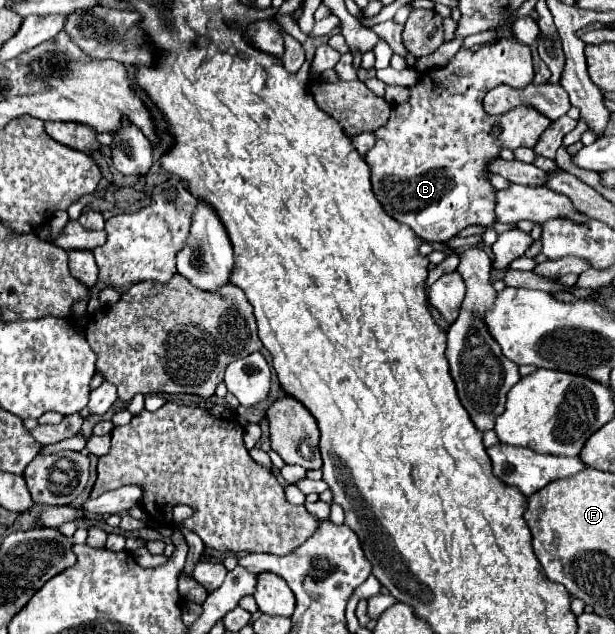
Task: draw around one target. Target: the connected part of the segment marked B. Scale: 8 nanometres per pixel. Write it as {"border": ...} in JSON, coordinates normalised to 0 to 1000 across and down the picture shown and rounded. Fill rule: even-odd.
{"border":[[[818,60],[805,63],[795,73],[785,73],[779,79],[746,79],[733,98],[720,107],[704,107],[691,114],[675,136],[668,136],[668,155],[665,161],[642,164],[636,174],[633,192],[626,202],[610,205],[613,224],[610,230],[593,243],[593,256],[603,262],[607,278],[607,303],[613,315],[623,322],[626,334],[639,341],[646,350],[659,350],[668,356],[668,363],[694,382],[724,382],[753,360],[766,353],[785,353],[798,356],[805,350],[805,297],[789,281],[792,274],[792,256],[805,246],[811,246],[815,230],[824,233],[844,233],[860,230],[867,233],[876,215],[886,208],[886,202],[896,196],[893,186],[876,180],[873,174],[860,167],[841,167],[831,177],[818,183],[795,183],[789,180],[782,158],[785,151],[811,136],[824,132],[834,139],[850,139],[863,132],[867,126],[867,101],[863,101],[863,76],[841,60]],[[815,196],[818,208],[811,218],[798,215],[798,199]]]}

